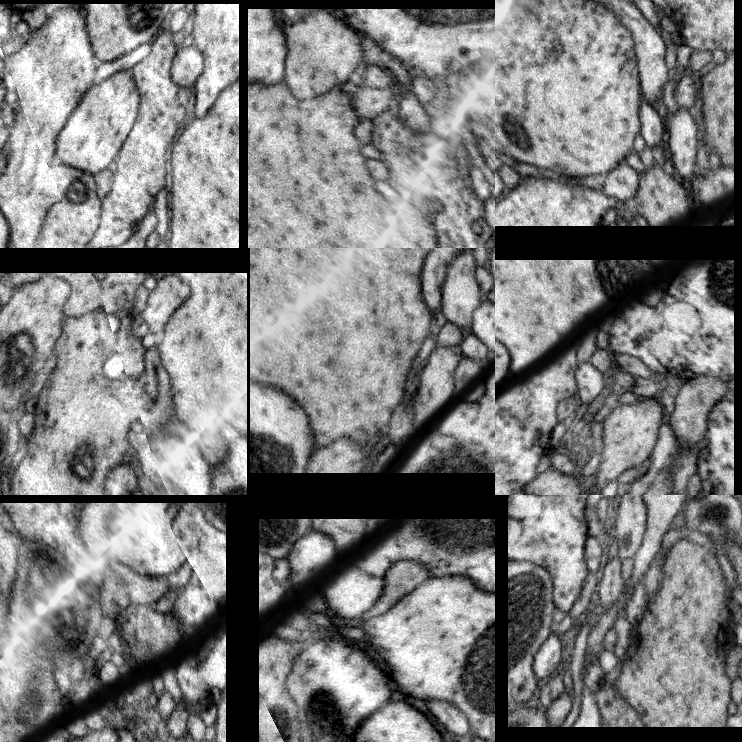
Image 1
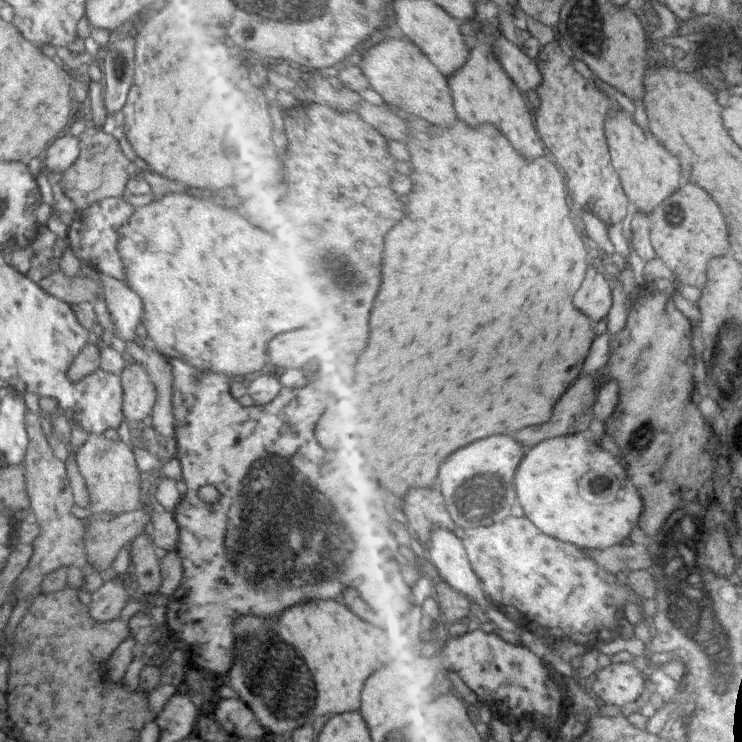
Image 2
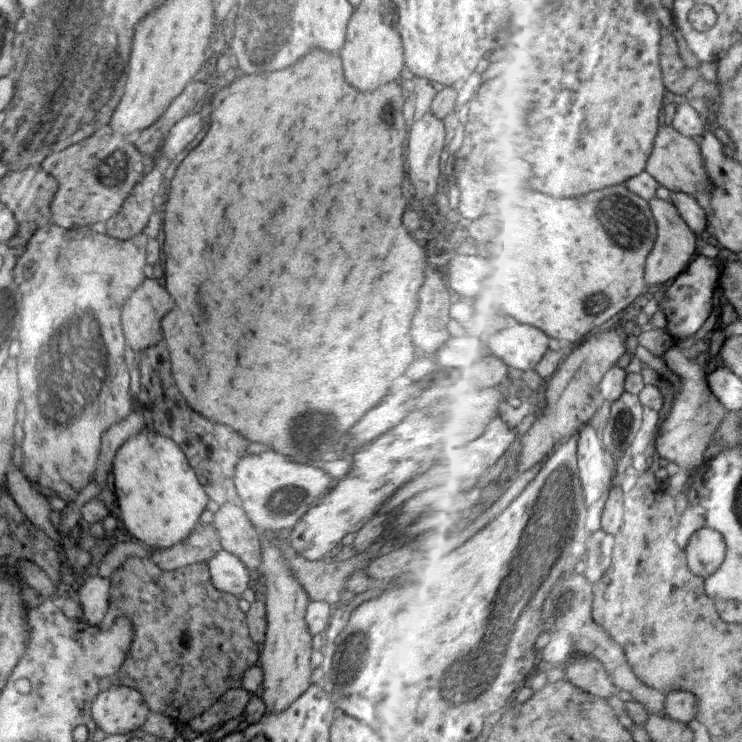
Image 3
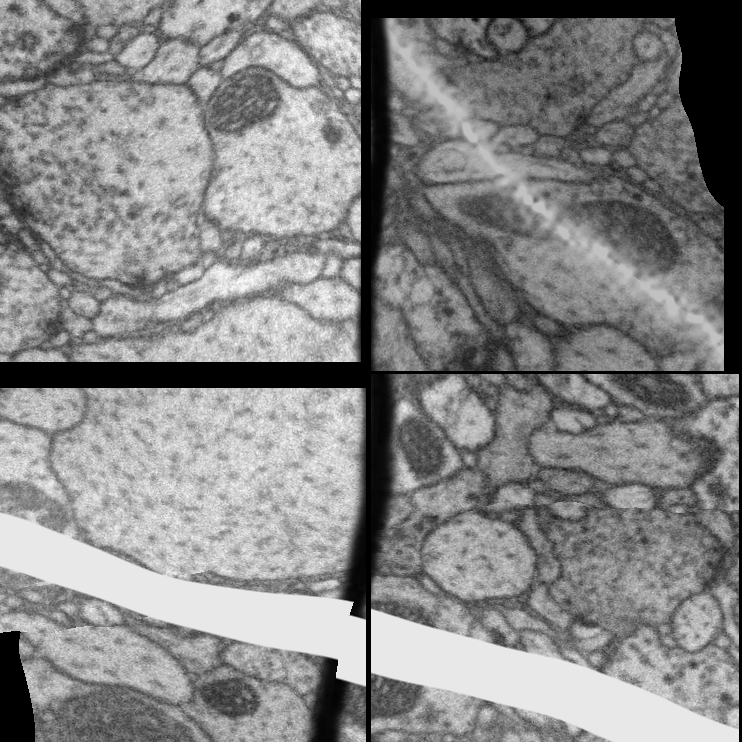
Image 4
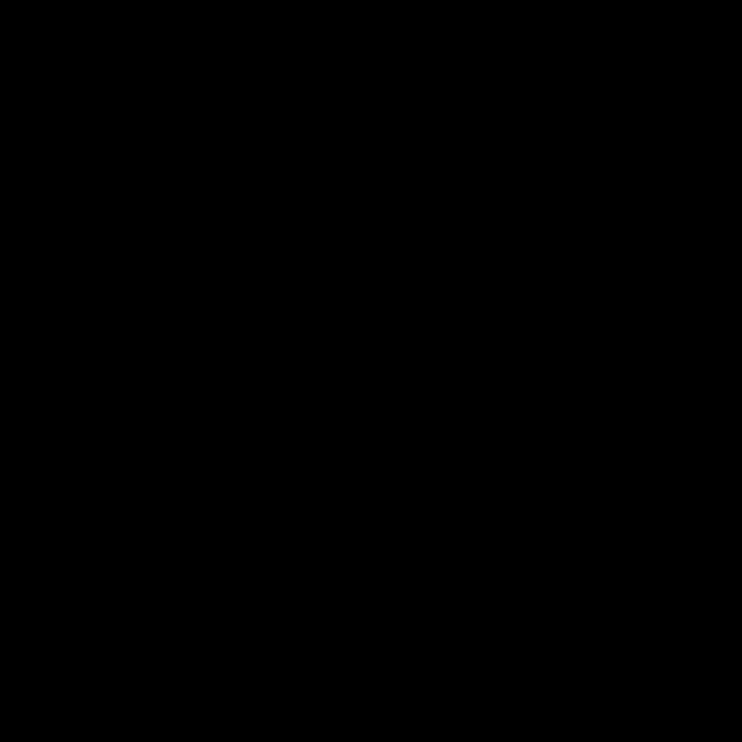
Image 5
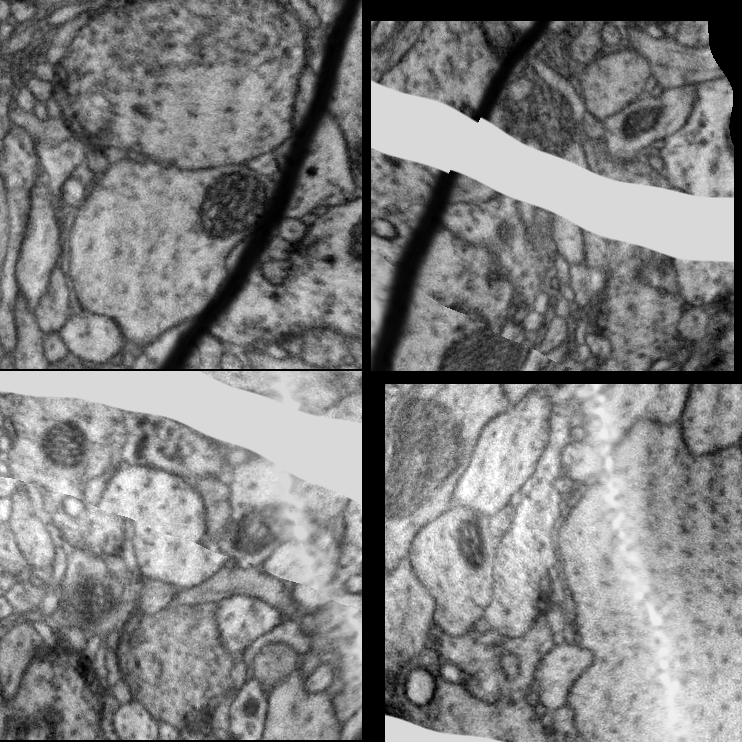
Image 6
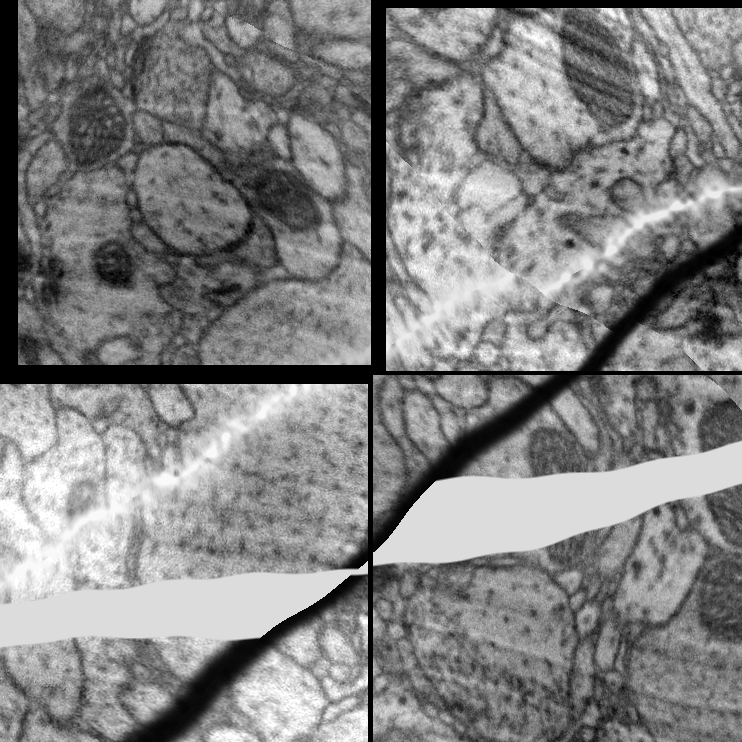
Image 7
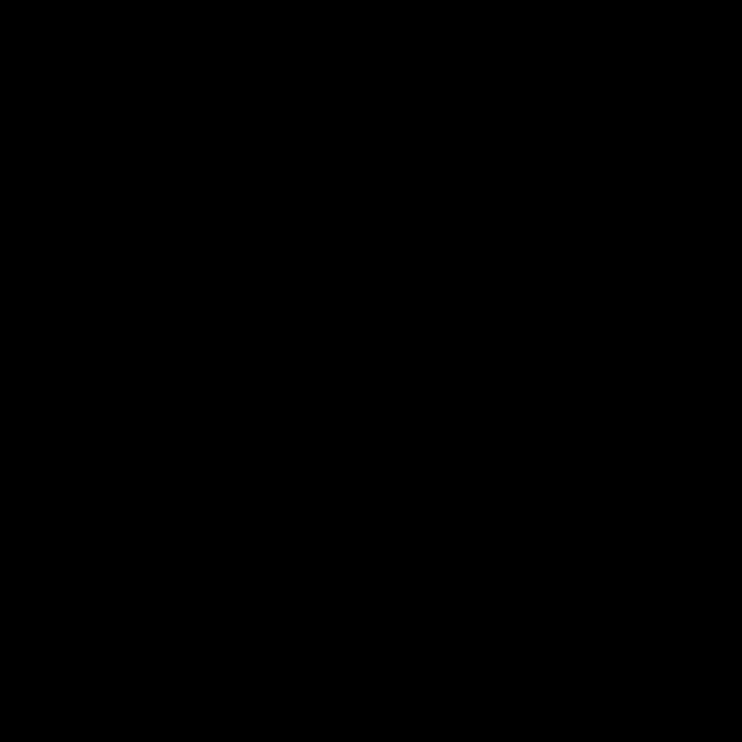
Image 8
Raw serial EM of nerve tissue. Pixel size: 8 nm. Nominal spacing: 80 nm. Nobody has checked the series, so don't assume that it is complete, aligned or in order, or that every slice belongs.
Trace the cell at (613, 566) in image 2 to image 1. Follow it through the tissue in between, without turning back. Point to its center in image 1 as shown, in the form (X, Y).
(140, 590)

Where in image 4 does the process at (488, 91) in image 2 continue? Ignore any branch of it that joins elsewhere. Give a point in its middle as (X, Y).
(1, 473)

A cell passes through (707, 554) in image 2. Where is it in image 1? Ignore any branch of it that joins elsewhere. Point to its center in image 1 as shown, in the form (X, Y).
(1, 549)

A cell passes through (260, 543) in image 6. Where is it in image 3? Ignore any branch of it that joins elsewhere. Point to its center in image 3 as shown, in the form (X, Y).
(273, 492)

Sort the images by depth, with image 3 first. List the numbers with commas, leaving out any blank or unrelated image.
3, 4, 6, 7, 1, 2

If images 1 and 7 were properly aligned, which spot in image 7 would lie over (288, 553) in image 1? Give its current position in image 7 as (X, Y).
(289, 160)

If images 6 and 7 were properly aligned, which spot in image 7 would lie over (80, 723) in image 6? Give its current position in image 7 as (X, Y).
(97, 2)

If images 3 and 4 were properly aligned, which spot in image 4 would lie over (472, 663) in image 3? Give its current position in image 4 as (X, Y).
(612, 235)

